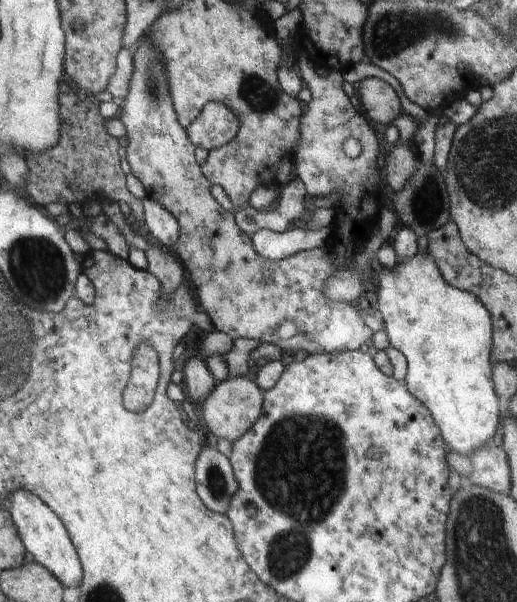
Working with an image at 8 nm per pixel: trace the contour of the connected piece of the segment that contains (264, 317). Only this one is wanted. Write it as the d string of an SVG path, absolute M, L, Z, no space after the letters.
M139 40L134 47L133 54L133 71L132 78L130 78L130 84L127 90L127 95L125 96L125 104L120 106L118 110L118 117L124 123L127 131L128 145L126 146L127 150L127 161L130 164L131 173L143 183L145 190L145 196L154 202L160 203L162 208L165 208L180 224L180 240L176 242L176 252L178 256L184 260L184 266L192 278L192 284L194 284L194 290L198 294L198 300L202 304L202 308L208 312L208 316L212 318L214 322L214 329L230 335L233 339L235 338L252 338L252 340L260 340L262 343L270 342L273 345L279 346L284 352L305 352L308 355L315 355L318 353L336 353L344 350L356 350L361 347L362 344L365 344L367 340L371 340L372 330L370 330L364 323L363 317L357 314L355 307L350 306L344 302L333 301L328 297L324 297L323 284L324 278L328 278L331 274L334 274L334 271L338 270L337 266L333 263L332 258L326 254L326 250L306 250L306 252L298 252L294 256L288 256L284 260L264 260L260 258L260 254L256 254L256 250L252 250L252 242L246 234L240 232L240 228L236 226L234 222L234 216L230 212L226 212L210 194L210 184L208 180L202 176L202 171L200 170L201 166L196 163L194 159L194 150L195 146L188 140L186 129L178 122L176 111L173 105L173 100L171 97L171 92L169 89L169 78L168 73L165 73L165 62L161 61L161 52L152 45L149 45L144 40Z

